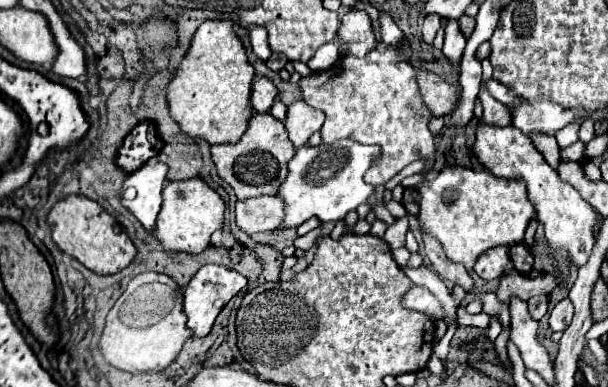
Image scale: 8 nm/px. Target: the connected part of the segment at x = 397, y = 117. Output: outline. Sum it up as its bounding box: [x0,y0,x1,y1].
[299,43,435,187]

